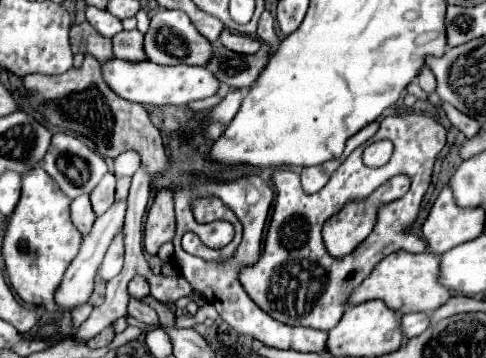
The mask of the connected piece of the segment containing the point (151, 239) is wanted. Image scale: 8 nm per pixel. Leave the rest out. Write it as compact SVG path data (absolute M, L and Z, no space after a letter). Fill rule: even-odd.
M168 187L160 189L154 197L152 207L148 209L148 219L144 223L144 249L150 255L156 255L160 245L174 239L174 205L172 205L172 191Z

